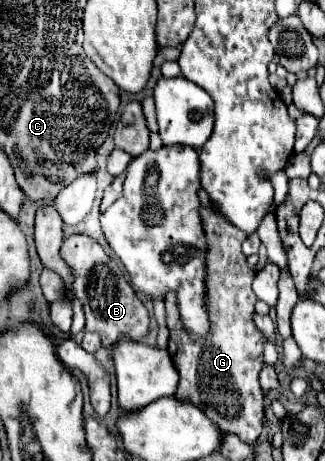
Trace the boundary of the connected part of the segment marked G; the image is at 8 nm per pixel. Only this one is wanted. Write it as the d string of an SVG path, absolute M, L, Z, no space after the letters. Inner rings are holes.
M202 206L200 214L208 240L206 298L212 336L206 342L192 342L182 328L176 296L166 296L166 326L170 330L168 352L180 374L178 390L174 396L200 408L222 432L234 432L242 442L254 444L262 432L264 422L264 392L258 384L258 374L264 366L262 334L252 322L256 304L252 278L256 270L250 270L246 266L246 256L242 254L242 242L246 240L246 234L234 228L234 224L230 224L224 216L220 216L214 206Z

